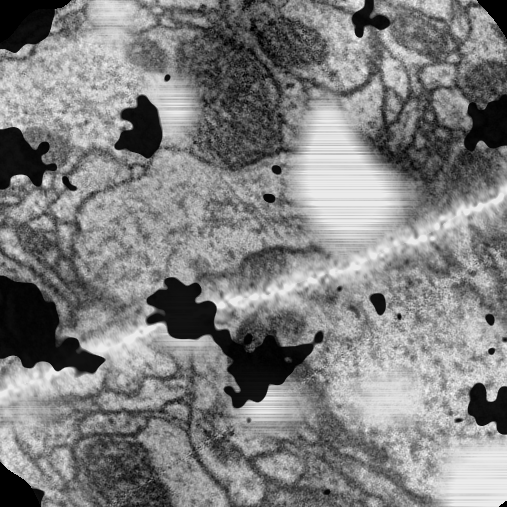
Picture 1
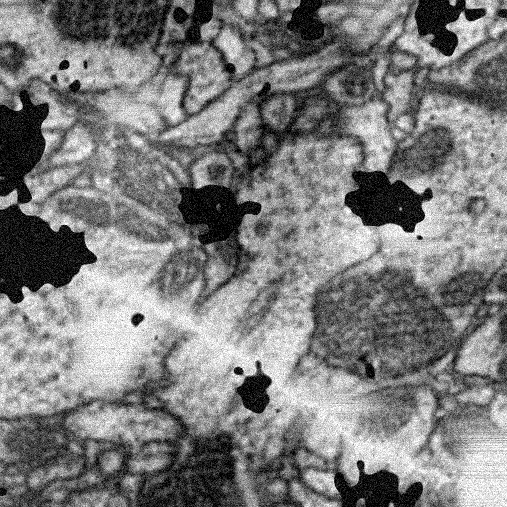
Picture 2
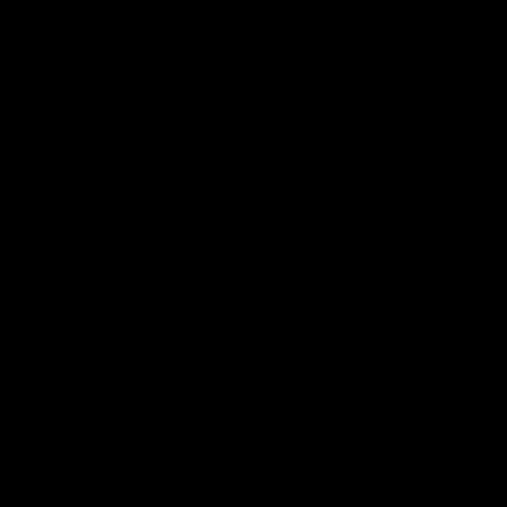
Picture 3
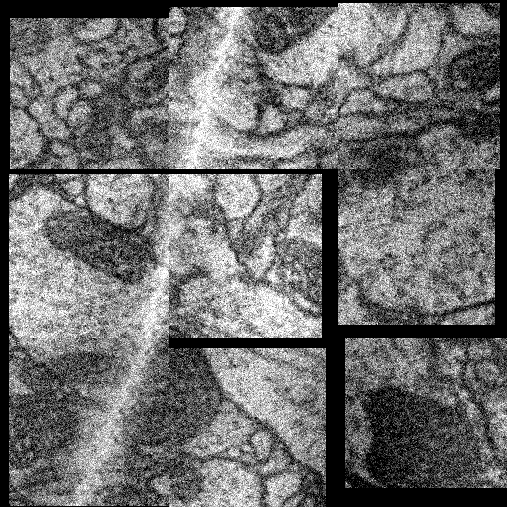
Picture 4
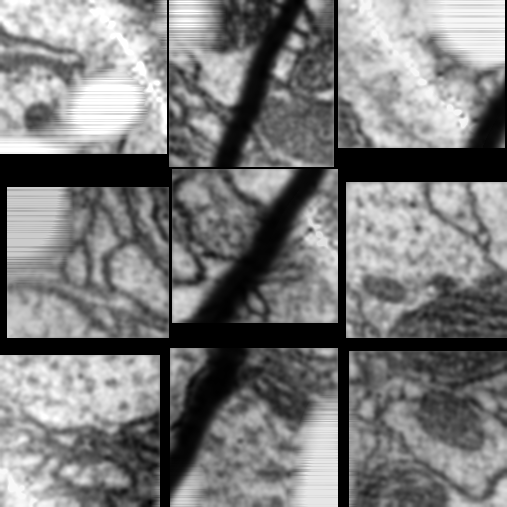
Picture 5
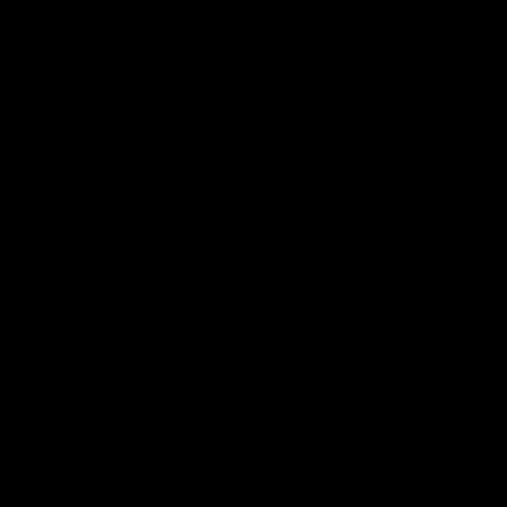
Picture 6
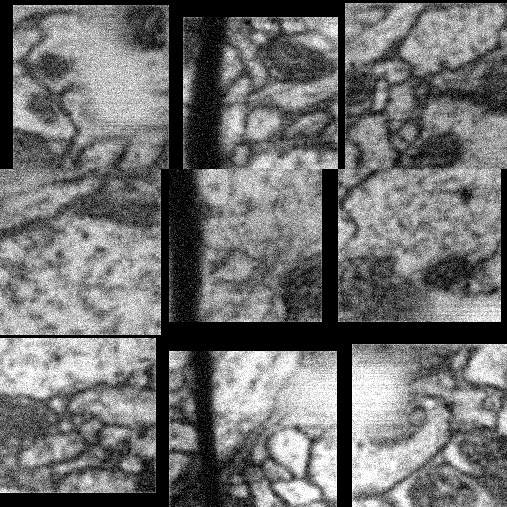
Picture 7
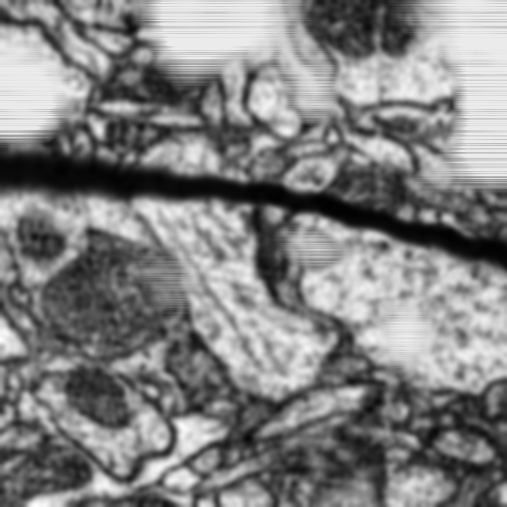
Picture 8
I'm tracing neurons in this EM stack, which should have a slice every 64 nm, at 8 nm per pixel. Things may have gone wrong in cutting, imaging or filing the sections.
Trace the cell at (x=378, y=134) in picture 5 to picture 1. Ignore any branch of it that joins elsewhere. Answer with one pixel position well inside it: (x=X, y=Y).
(x=147, y=239)

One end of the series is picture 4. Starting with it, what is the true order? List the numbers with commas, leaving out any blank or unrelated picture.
4, 2, 7, 1, 8, 5

